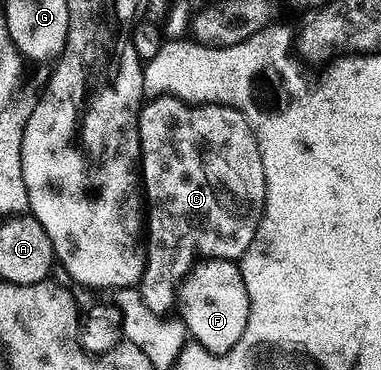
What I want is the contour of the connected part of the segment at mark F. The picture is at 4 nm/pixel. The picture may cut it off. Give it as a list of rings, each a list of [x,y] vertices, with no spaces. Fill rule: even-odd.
[[[224,259],[199,260],[178,290],[177,304],[182,305],[180,320],[186,325],[187,334],[209,353],[227,353],[240,343],[244,327],[248,327],[250,304],[244,275],[235,262]]]

